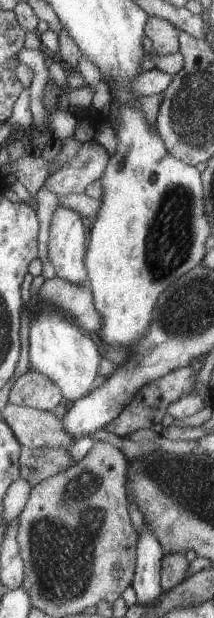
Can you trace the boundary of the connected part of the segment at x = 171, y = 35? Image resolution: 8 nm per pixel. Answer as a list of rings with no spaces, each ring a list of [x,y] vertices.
[[[151,17],[146,25],[146,36],[159,56],[180,52],[180,31],[169,20]]]

